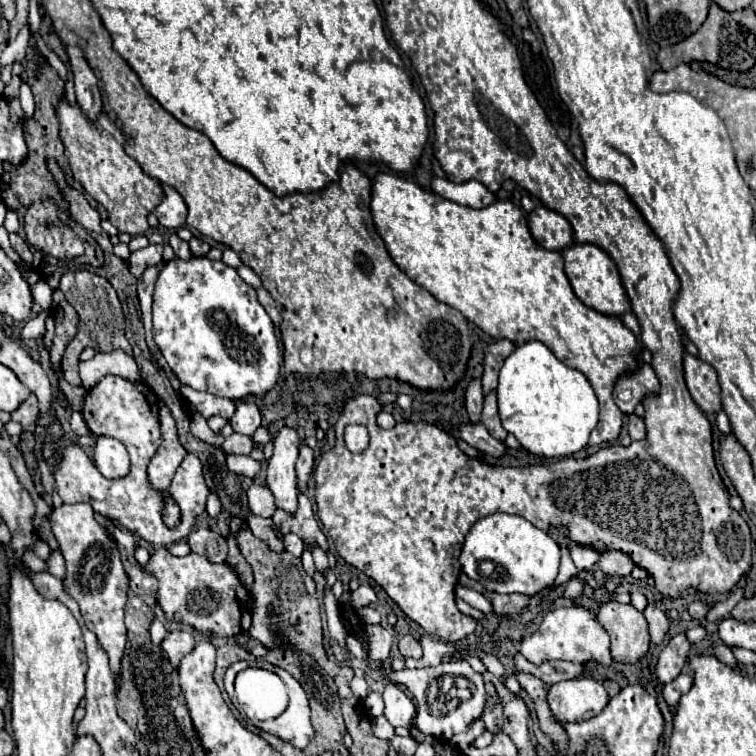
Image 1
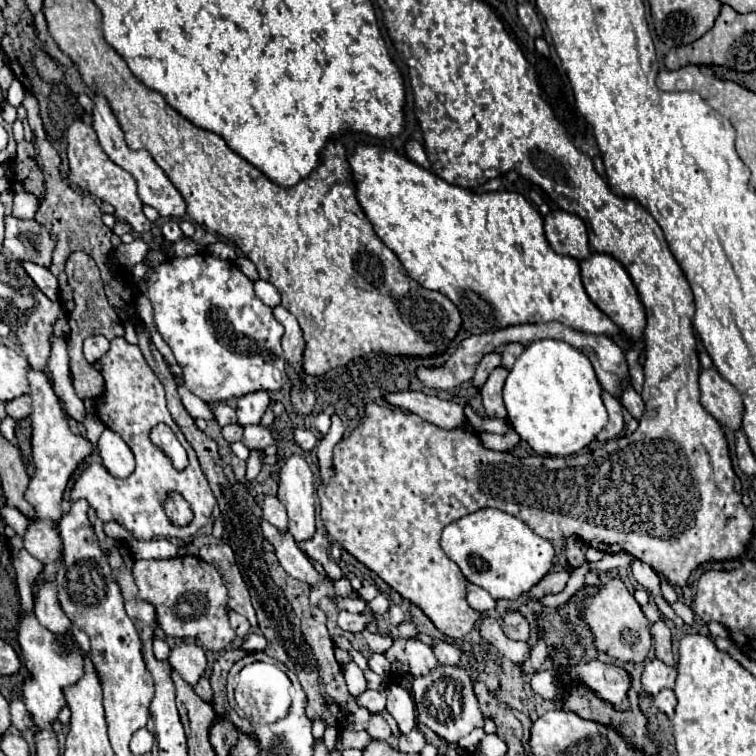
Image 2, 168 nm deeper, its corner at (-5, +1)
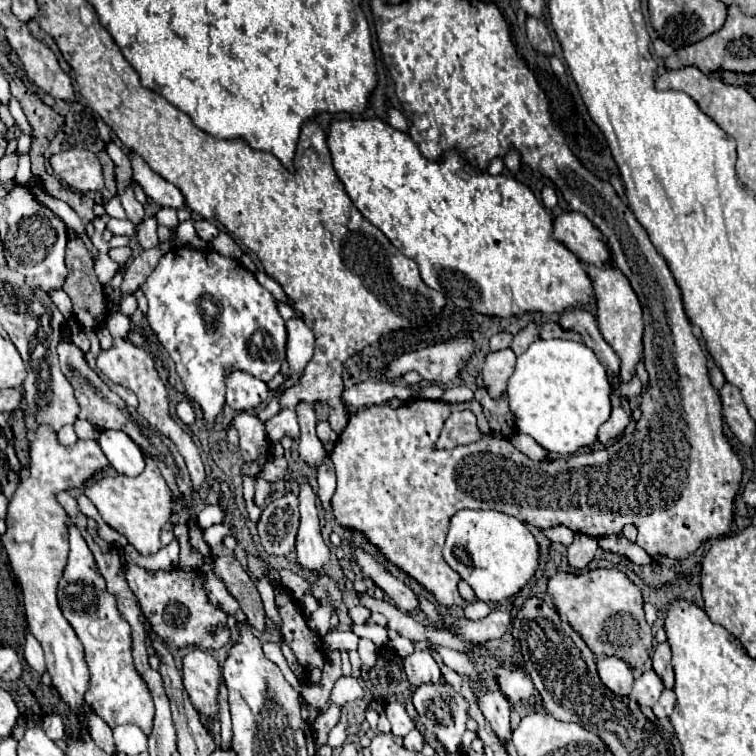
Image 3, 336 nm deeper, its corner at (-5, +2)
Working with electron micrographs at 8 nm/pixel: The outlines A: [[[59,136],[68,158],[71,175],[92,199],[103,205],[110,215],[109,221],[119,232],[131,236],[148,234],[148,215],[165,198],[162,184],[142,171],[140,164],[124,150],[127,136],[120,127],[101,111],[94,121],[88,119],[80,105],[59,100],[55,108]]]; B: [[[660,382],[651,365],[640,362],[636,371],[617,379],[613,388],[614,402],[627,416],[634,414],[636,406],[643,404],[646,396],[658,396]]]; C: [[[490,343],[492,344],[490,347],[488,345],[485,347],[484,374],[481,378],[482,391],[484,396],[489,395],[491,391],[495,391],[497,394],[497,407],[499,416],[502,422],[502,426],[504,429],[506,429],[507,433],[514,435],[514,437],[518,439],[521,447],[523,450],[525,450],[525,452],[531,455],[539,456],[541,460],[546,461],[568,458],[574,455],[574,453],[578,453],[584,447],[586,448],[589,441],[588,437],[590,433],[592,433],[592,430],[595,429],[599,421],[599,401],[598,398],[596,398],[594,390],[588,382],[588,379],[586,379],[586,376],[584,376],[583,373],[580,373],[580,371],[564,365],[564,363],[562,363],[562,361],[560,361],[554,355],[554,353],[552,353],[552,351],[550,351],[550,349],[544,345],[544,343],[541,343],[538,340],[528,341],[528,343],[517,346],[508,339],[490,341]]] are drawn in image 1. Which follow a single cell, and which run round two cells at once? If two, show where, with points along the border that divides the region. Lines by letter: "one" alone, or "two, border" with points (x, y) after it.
A: one
B: one
C: two, border (517, 346), (501, 364), (495, 390)

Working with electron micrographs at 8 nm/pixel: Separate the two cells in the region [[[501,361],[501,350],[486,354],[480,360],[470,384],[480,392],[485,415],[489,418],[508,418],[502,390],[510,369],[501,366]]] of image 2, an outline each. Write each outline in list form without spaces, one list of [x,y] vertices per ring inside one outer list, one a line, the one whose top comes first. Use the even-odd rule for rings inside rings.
[[[501,350],[486,354],[486,356],[480,360],[470,385],[479,392],[483,384],[485,384],[485,381],[487,381],[489,374],[491,374],[494,368],[497,368],[497,366],[501,364],[501,361]]]
[[[501,365],[497,366],[489,374],[487,381],[479,391],[483,398],[482,405],[485,409],[485,415],[489,418],[508,418],[502,390],[509,372],[510,369],[505,369]]]

